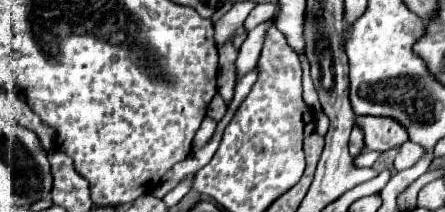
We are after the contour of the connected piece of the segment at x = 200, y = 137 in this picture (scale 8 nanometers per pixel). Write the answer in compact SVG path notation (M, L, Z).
M210 116L204 118L204 122L202 122L202 126L200 126L200 130L196 132L194 142L192 142L192 148L194 148L194 150L198 150L198 148L202 148L202 146L208 144L208 140L212 138L212 134L214 134L214 130L216 130L216 124L218 124L218 122L216 122L214 118L210 118Z

